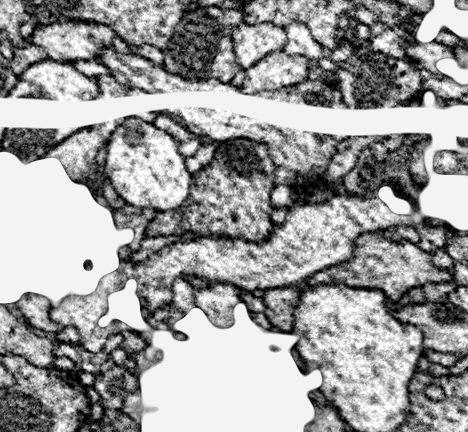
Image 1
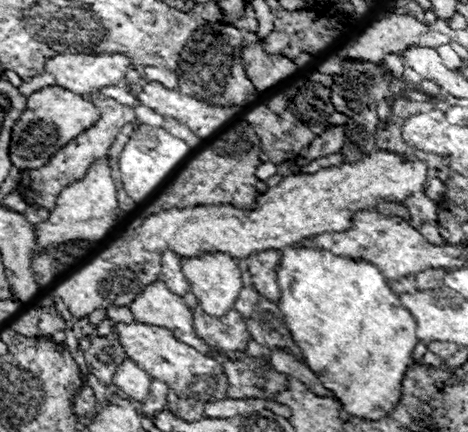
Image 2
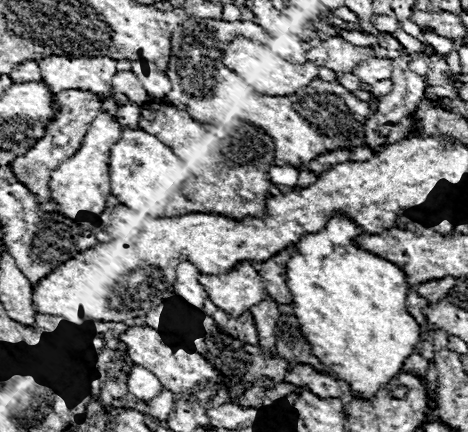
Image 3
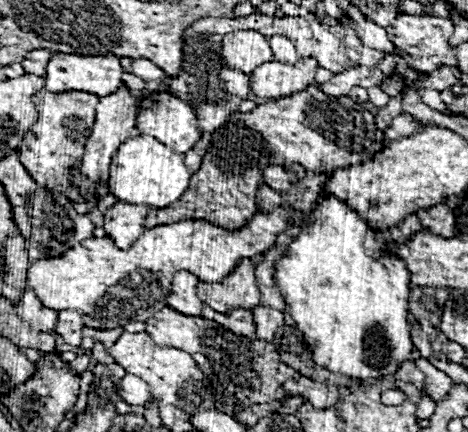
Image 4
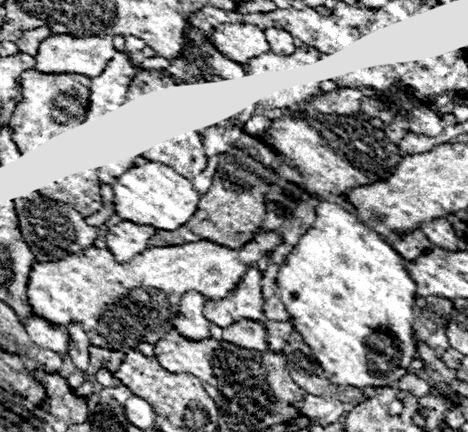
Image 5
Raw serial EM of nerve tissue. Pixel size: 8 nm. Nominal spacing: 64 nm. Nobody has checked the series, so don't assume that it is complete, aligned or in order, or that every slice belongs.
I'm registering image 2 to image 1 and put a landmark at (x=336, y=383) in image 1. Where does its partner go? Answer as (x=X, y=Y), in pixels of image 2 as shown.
(x=332, y=370)

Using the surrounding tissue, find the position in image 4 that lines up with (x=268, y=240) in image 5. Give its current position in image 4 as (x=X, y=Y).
(x=264, y=228)

